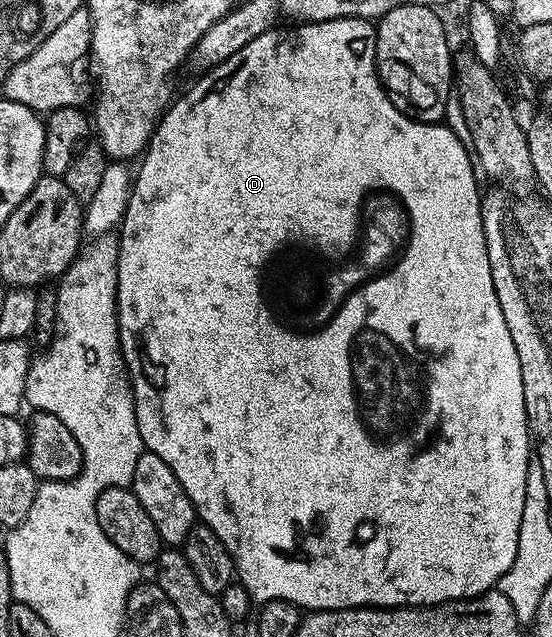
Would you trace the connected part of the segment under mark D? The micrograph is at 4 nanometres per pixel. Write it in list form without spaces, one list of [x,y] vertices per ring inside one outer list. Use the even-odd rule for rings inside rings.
[[[341,17],[341,18],[340,18],[340,19],[332,19],[332,20],[331,20],[331,21],[312,21],[312,22],[309,22],[309,23],[298,23],[298,24],[295,24],[295,25],[294,25],[294,26],[293,26],[293,27],[290,27],[290,28],[294,28],[294,29],[281,29],[281,27],[275,27],[275,28],[273,28],[273,29],[269,29],[269,31],[268,31],[268,32],[267,32],[267,33],[261,33],[261,34],[260,34],[260,36],[259,36],[259,37],[257,37],[257,38],[256,38],[256,39],[252,39],[252,43],[248,43],[248,47],[244,47],[244,48],[243,48],[243,49],[241,49],[241,51],[240,51],[240,52],[239,52],[239,53],[237,53],[237,54],[236,54],[236,55],[232,55],[232,56],[231,56],[231,57],[229,57],[229,59],[227,59],[227,61],[225,61],[225,62],[224,62],[224,63],[220,63],[220,64],[219,64],[219,65],[218,65],[218,66],[216,66],[216,68],[214,68],[214,69],[208,69],[208,70],[205,70],[205,72],[203,72],[203,73],[202,73],[202,74],[201,74],[201,76],[199,76],[199,77],[202,77],[202,78],[200,78],[200,79],[199,79],[199,81],[198,81],[198,82],[196,82],[196,83],[195,83],[195,85],[194,85],[194,86],[192,86],[192,87],[191,87],[191,89],[190,89],[190,90],[188,90],[188,91],[187,91],[187,93],[186,93],[186,94],[184,94],[184,95],[183,95],[183,97],[182,97],[182,98],[180,98],[180,99],[179,99],[179,101],[178,101],[178,98],[177,98],[177,100],[175,100],[175,101],[174,101],[174,102],[173,102],[173,104],[171,104],[171,105],[170,105],[170,106],[169,106],[169,108],[167,108],[167,110],[166,110],[166,112],[165,112],[165,113],[163,113],[163,114],[162,114],[162,116],[161,116],[161,118],[160,118],[160,120],[159,120],[159,121],[158,121],[158,122],[157,122],[157,124],[155,124],[155,127],[154,127],[154,133],[153,133],[153,134],[152,134],[152,135],[151,135],[151,136],[150,136],[150,144],[149,144],[149,145],[147,145],[147,146],[146,146],[146,148],[145,148],[145,150],[144,150],[144,152],[143,152],[143,153],[142,153],[142,154],[141,154],[141,157],[140,157],[140,162],[141,162],[141,161],[142,161],[142,166],[140,166],[140,167],[139,167],[139,169],[138,169],[138,173],[137,173],[137,169],[136,169],[136,172],[135,172],[135,173],[134,173],[134,174],[133,174],[133,177],[132,177],[132,178],[133,178],[133,185],[132,185],[132,187],[131,187],[131,195],[130,195],[130,198],[129,198],[129,199],[128,199],[128,205],[127,205],[127,210],[126,210],[126,211],[124,211],[124,215],[123,215],[123,219],[122,219],[122,222],[121,222],[121,224],[120,224],[120,228],[119,228],[119,229],[118,229],[118,230],[117,230],[117,233],[116,233],[116,236],[117,236],[117,238],[118,238],[118,266],[117,266],[117,267],[116,267],[116,275],[117,275],[117,276],[118,276],[118,346],[119,346],[119,347],[120,347],[120,348],[121,348],[121,349],[122,349],[122,360],[123,360],[123,361],[125,361],[125,362],[126,362],[126,372],[127,372],[127,373],[129,373],[129,375],[130,375],[130,387],[131,387],[131,389],[133,389],[133,391],[134,391],[134,410],[135,410],[135,411],[136,411],[136,423],[137,423],[137,424],[138,424],[138,426],[139,426],[139,427],[140,427],[140,439],[141,439],[141,440],[142,440],[142,443],[143,443],[143,446],[144,446],[144,449],[145,449],[145,452],[148,452],[148,453],[155,453],[155,454],[156,454],[156,455],[160,455],[160,459],[164,459],[164,463],[168,463],[168,467],[172,467],[172,475],[176,475],[176,479],[177,479],[177,480],[178,480],[178,482],[179,482],[179,483],[180,483],[180,487],[184,487],[184,491],[185,491],[185,492],[186,492],[186,494],[187,494],[187,495],[188,495],[188,499],[189,499],[189,500],[190,500],[190,501],[191,501],[191,502],[192,502],[192,504],[193,504],[193,505],[194,505],[194,512],[195,512],[195,514],[196,514],[196,517],[197,517],[197,520],[198,520],[198,521],[199,521],[199,522],[201,522],[201,524],[203,524],[203,525],[207,525],[207,527],[208,527],[208,528],[209,528],[209,529],[211,529],[211,531],[213,531],[213,533],[214,533],[214,534],[215,534],[215,535],[216,535],[216,539],[220,539],[220,543],[224,543],[224,547],[225,547],[225,548],[226,548],[226,550],[227,550],[227,551],[228,551],[228,555],[229,555],[229,556],[230,556],[230,558],[231,558],[231,559],[232,559],[232,560],[234,560],[234,572],[235,572],[235,574],[236,574],[236,577],[237,577],[237,580],[238,580],[238,581],[239,581],[239,582],[241,582],[241,585],[242,585],[242,586],[244,586],[244,588],[246,588],[246,589],[247,589],[247,593],[248,593],[248,595],[249,595],[249,596],[250,596],[250,598],[252,598],[252,599],[253,599],[253,600],[254,600],[254,601],[255,601],[255,602],[258,602],[258,603],[261,603],[261,602],[264,602],[264,601],[271,601],[271,600],[272,600],[272,599],[280,599],[280,600],[281,600],[281,601],[290,601],[290,602],[292,602],[292,603],[293,603],[293,604],[294,604],[294,605],[296,605],[296,606],[298,606],[298,608],[299,608],[299,609],[301,609],[301,610],[303,610],[303,611],[317,611],[317,610],[320,610],[320,609],[360,609],[360,608],[363,608],[363,607],[377,607],[377,608],[380,608],[380,609],[401,609],[401,608],[403,608],[403,607],[421,607],[421,606],[424,606],[424,605],[442,605],[442,604],[443,604],[443,603],[444,603],[444,602],[446,602],[446,601],[463,601],[463,600],[464,600],[464,599],[468,599],[468,598],[469,598],[469,597],[479,597],[479,595],[481,595],[481,593],[489,593],[489,592],[491,592],[491,590],[493,590],[493,589],[494,589],[494,588],[495,588],[495,586],[497,586],[497,583],[498,583],[498,580],[500,580],[500,579],[501,579],[501,577],[502,577],[502,576],[503,576],[503,575],[504,575],[504,571],[508,571],[508,567],[512,567],[512,559],[516,559],[516,543],[517,543],[517,542],[518,542],[518,540],[519,540],[519,539],[520,539],[520,515],[524,515],[524,483],[525,483],[525,482],[526,482],[526,480],[527,480],[527,479],[528,479],[528,463],[529,463],[529,462],[530,462],[530,460],[531,460],[531,459],[532,459],[532,434],[531,434],[531,432],[530,432],[530,423],[529,423],[529,421],[527,421],[527,420],[526,420],[526,404],[525,404],[525,403],[524,403],[524,379],[523,379],[523,378],[522,378],[522,376],[521,376],[521,375],[520,375],[520,355],[516,355],[516,343],[512,343],[512,334],[510,334],[510,332],[508,332],[508,323],[504,323],[504,311],[500,311],[500,299],[496,299],[496,291],[495,291],[495,290],[494,290],[494,284],[493,284],[493,283],[492,283],[492,267],[491,267],[491,266],[490,266],[490,260],[489,260],[489,259],[488,259],[488,247],[487,247],[487,246],[486,246],[486,236],[485,236],[485,235],[484,235],[484,223],[483,223],[483,222],[482,222],[482,210],[483,210],[483,208],[484,208],[484,197],[483,197],[483,194],[481,194],[481,195],[480,195],[480,194],[478,194],[478,177],[479,177],[479,174],[478,174],[478,173],[477,173],[477,172],[476,172],[476,165],[475,165],[475,162],[474,162],[474,161],[473,161],[473,160],[472,160],[472,153],[471,153],[471,150],[468,150],[468,149],[466,149],[466,148],[465,148],[465,147],[464,147],[464,143],[460,143],[460,139],[459,139],[459,138],[458,138],[458,136],[456,136],[456,134],[454,134],[454,132],[453,132],[453,131],[451,131],[451,130],[450,130],[450,126],[449,126],[449,125],[447,125],[447,124],[445,124],[445,123],[427,123],[427,122],[425,122],[425,121],[416,121],[416,120],[414,120],[414,118],[413,118],[413,117],[411,117],[411,116],[409,116],[409,115],[407,115],[407,114],[405,114],[405,113],[402,113],[402,112],[401,112],[401,111],[399,111],[399,110],[398,110],[398,109],[397,109],[397,108],[396,108],[396,107],[395,107],[395,106],[394,106],[394,103],[393,103],[393,101],[391,101],[391,99],[390,99],[390,95],[389,95],[389,93],[387,93],[387,92],[386,92],[386,90],[385,90],[385,89],[383,89],[383,88],[382,88],[382,86],[381,86],[381,84],[380,84],[380,82],[379,82],[379,80],[378,80],[378,71],[377,71],[377,68],[376,68],[376,66],[375,66],[375,64],[374,64],[374,44],[375,44],[375,43],[376,43],[376,29],[375,29],[375,26],[374,26],[374,25],[373,25],[373,24],[371,24],[371,22],[370,22],[370,21],[369,21],[369,20],[367,20],[367,18],[364,18],[364,17]]]

